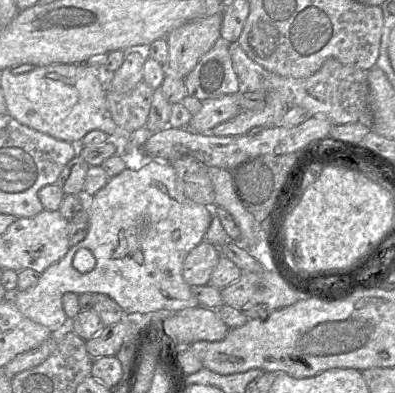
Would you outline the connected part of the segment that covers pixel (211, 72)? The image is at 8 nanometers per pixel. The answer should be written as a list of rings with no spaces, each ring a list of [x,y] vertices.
[[[220,38],[184,78],[188,96],[204,101],[236,95],[241,91],[239,79],[233,69],[229,44]]]

